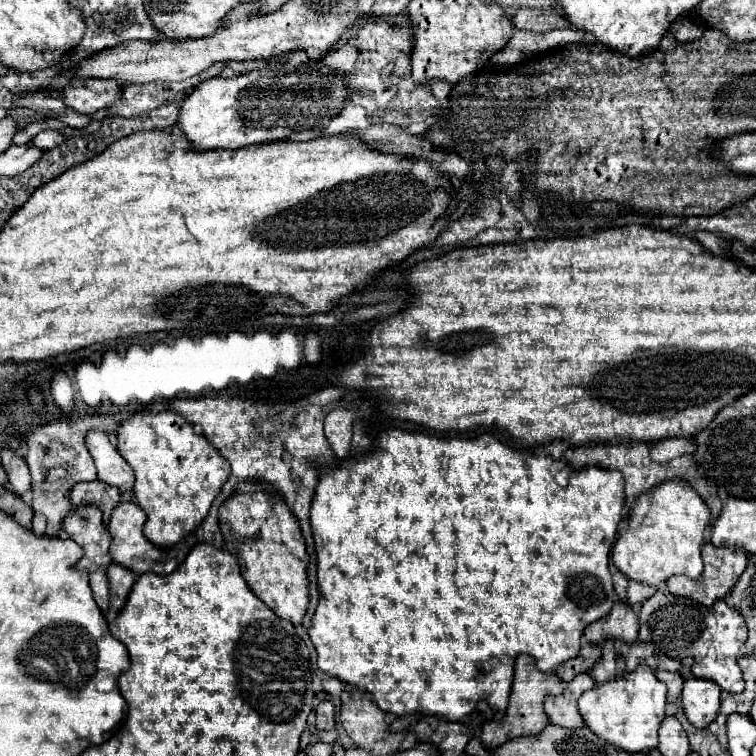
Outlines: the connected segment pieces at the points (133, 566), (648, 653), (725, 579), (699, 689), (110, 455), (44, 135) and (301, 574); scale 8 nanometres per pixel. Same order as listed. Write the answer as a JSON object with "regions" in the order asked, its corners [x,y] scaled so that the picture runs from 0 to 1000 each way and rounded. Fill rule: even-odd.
{"regions":[[[[176,664],[155,667],[155,672],[149,675],[149,683],[147,683],[147,690],[144,690],[144,706],[149,712],[144,733],[147,733],[149,743],[168,751],[168,754],[173,754],[173,757],[179,757],[179,759],[189,759],[189,757],[221,759],[221,757],[229,757],[234,751],[234,746],[245,738],[247,720],[239,717],[229,728],[213,728],[213,725],[202,722],[189,709],[189,693],[192,693],[192,677],[181,667],[176,667]]],[[[841,849],[833,853],[828,868],[828,888],[836,889],[841,885],[848,873],[864,868],[865,864],[868,864],[868,857],[864,852]]],[[[935,717],[930,722],[930,746],[933,746],[933,754],[925,767],[914,767],[909,762],[893,762],[893,765],[882,767],[882,778],[893,788],[914,791],[914,794],[940,804],[946,799],[946,794],[956,794],[967,783],[967,778],[972,775],[972,770],[978,767],[978,762],[988,751],[988,733],[978,725],[946,725]]],[[[911,897],[903,907],[903,939],[919,963],[935,963],[951,944],[954,910],[930,897]]],[[[120,569],[112,579],[112,587],[118,593],[118,601],[123,603],[128,630],[134,638],[142,638],[157,648],[173,648],[176,646],[176,622],[173,616],[160,606],[155,593],[144,585],[142,574],[134,569]]],[[[57,172],[57,175],[52,175],[49,180],[44,180],[44,183],[38,185],[38,190],[41,190],[41,193],[49,193],[49,196],[54,196],[54,198],[65,198],[65,196],[78,193],[83,185],[86,185],[86,180],[78,177],[75,172]]],[[[348,638],[316,640],[313,653],[290,672],[290,696],[298,712],[298,725],[306,733],[313,733],[319,762],[327,767],[337,788],[348,794],[369,817],[396,828],[409,802],[409,735],[393,685],[380,672],[374,659],[361,651],[364,648],[353,646]]]]}

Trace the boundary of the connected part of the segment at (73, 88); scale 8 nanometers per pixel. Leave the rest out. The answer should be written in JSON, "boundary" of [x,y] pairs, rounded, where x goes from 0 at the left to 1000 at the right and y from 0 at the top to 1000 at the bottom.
{"boundary":[[[118,106],[118,108],[94,108],[83,116],[83,135],[107,151],[123,151],[139,146],[160,132],[160,114],[147,106]]]}

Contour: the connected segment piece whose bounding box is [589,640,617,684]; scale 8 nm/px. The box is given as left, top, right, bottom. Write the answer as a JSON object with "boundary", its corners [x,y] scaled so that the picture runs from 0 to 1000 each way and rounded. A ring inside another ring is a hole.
{"boundary":[[[808,847],[798,852],[798,870],[784,886],[779,886],[779,892],[790,905],[798,905],[798,902],[816,894],[816,876],[813,876],[813,862],[811,862],[811,849]]]}

